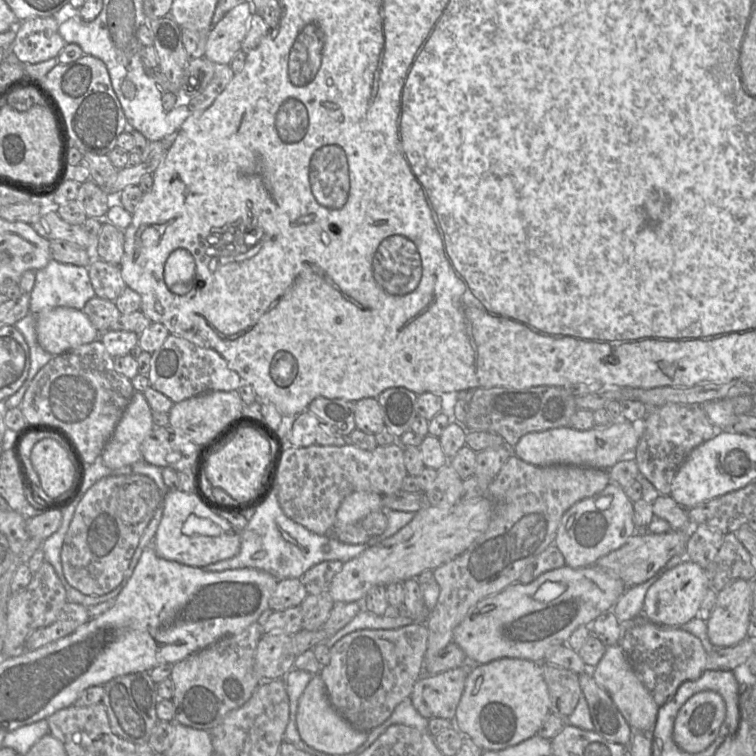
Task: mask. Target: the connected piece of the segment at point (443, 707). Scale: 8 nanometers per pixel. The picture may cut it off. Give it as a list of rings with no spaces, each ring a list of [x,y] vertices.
[[[461,667],[436,675],[423,674],[410,695],[414,708],[427,719],[454,720],[466,678]]]

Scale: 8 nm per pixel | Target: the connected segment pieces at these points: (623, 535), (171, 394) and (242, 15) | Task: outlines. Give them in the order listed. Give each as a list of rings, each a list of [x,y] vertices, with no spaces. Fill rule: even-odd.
[[[610,483],[603,491],[570,507],[562,516],[554,545],[570,568],[585,568],[610,552],[622,547],[634,535],[633,502],[625,490]]]
[[[169,334],[163,345],[151,355],[148,374],[150,386],[174,403],[210,391],[237,390],[242,383],[239,374],[211,347],[199,347],[181,336]]]
[[[242,2],[230,11],[213,27],[206,40],[204,57],[215,64],[230,64],[247,34],[248,22],[255,12],[249,2]]]

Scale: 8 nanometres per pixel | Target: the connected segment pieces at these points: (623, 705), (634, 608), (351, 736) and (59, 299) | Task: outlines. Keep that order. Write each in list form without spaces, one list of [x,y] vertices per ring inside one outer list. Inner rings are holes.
[[[619,644],[609,646],[596,667],[592,669],[595,682],[604,689],[633,731],[653,730],[659,706],[633,671],[623,649]]]
[[[684,554],[676,555],[672,557],[654,576],[649,580],[633,586],[626,588],[625,592],[616,602],[612,608],[612,612],[615,614],[616,618],[620,623],[632,622],[632,620],[643,614],[643,606],[645,595],[648,589],[669,569],[677,566],[681,562],[687,560]]]
[[[314,675],[300,697],[296,715],[300,737],[310,747],[332,755],[354,752],[368,737],[369,731],[359,730],[348,723],[331,705],[325,683],[320,675]]]
[[[51,259],[44,268],[36,271],[35,284],[30,292],[30,314],[39,314],[54,307],[83,310],[86,303],[95,296],[87,267]]]

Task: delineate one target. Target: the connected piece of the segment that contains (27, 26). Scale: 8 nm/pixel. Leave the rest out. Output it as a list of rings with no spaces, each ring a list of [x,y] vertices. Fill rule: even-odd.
[[[54,16],[18,22],[12,52],[22,63],[35,64],[57,58],[66,45],[58,26]]]

